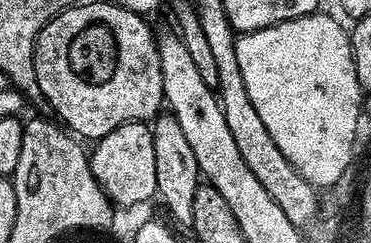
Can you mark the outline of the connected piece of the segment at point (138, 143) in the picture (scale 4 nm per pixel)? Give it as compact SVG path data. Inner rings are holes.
M146 122L122 123L108 135L103 135L90 148L89 158L93 177L111 202L120 207L131 207L157 195L154 133Z

